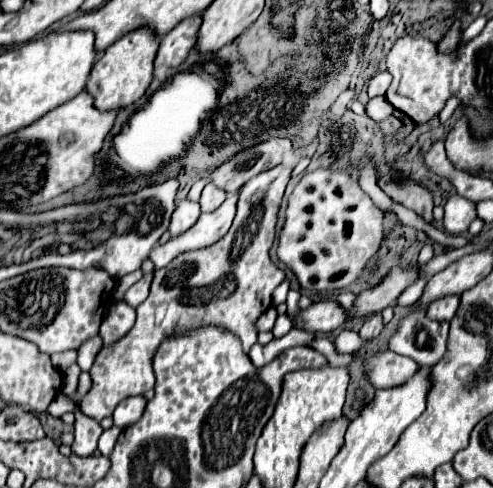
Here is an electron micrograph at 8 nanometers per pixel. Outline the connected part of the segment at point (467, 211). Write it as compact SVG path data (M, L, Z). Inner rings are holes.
M458 194L452 195L445 203L445 217L443 217L443 227L451 235L459 235L469 229L471 221L475 219L475 203L467 201Z

